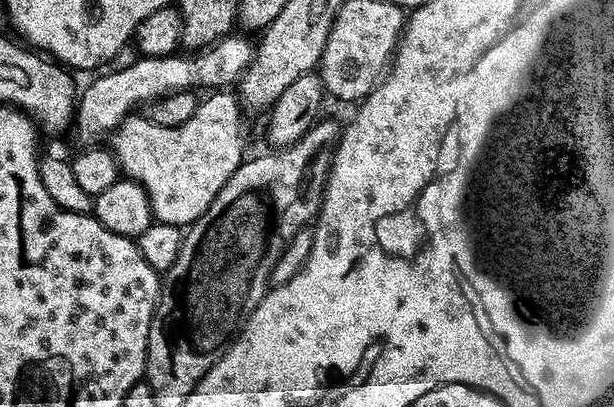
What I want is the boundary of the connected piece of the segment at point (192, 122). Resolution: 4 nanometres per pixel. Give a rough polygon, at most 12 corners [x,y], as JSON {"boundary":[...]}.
{"boundary":[[227,89],[185,125],[110,136],[160,223],[195,223],[244,162]]}

